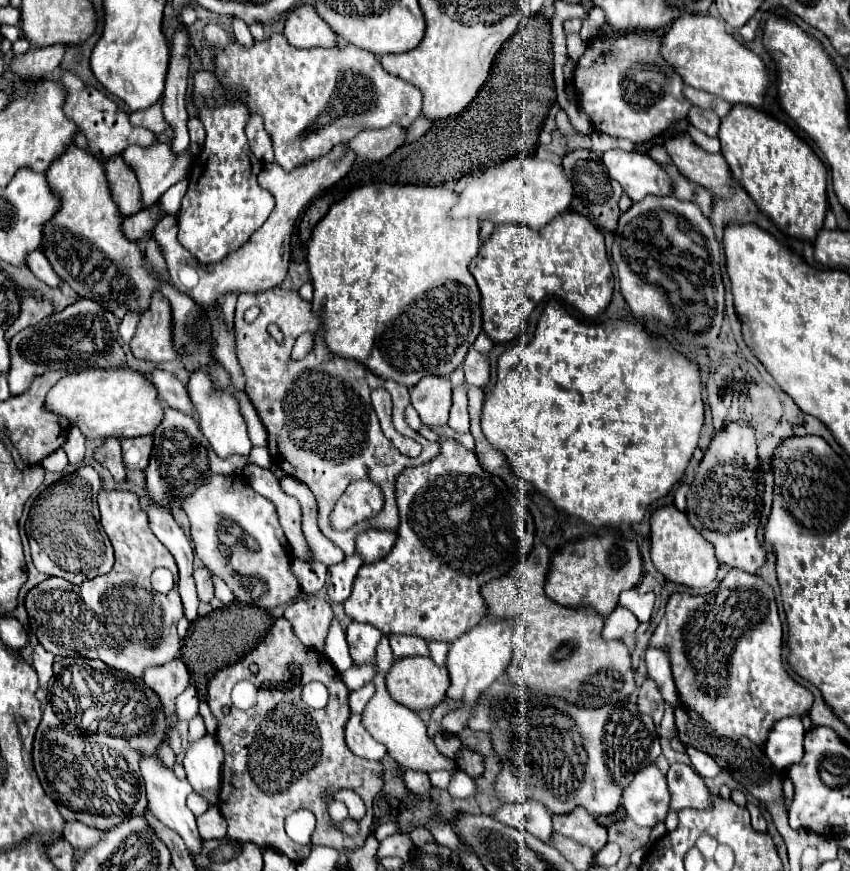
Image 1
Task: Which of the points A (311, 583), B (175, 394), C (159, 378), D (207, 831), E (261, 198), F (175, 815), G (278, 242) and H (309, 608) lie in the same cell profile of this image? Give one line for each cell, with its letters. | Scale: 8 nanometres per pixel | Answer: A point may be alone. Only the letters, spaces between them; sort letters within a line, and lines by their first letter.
A
B C
D
E
F
G
H

